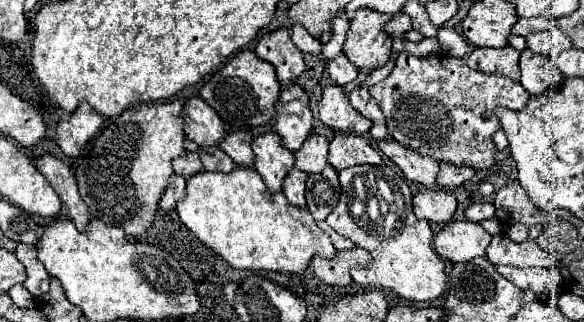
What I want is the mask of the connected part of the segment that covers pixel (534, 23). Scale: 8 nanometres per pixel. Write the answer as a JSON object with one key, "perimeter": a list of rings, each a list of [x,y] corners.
{"perimeter":[[[537,16],[537,18],[519,18],[515,24],[513,24],[513,34],[519,34],[519,36],[527,36],[531,32],[537,32],[537,30],[543,30],[547,26],[551,26],[553,22],[551,20],[545,20],[543,16]]]}

